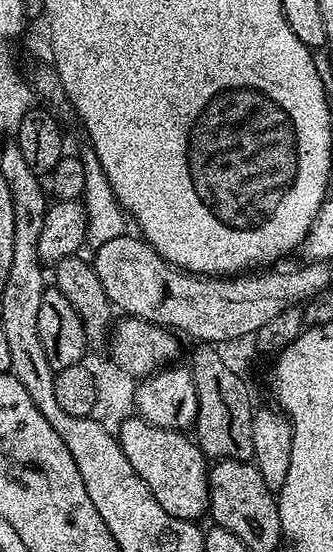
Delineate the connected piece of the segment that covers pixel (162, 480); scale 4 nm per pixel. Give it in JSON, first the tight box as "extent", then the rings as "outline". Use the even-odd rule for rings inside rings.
{"extent":[118,415,209,522],"outline":[[[133,415],[122,423],[118,440],[130,467],[138,471],[142,483],[150,487],[150,495],[158,499],[162,511],[170,511],[178,519],[199,522],[200,516],[209,512],[208,471],[209,462],[204,452],[191,436],[175,429],[148,425],[146,419]]]}

